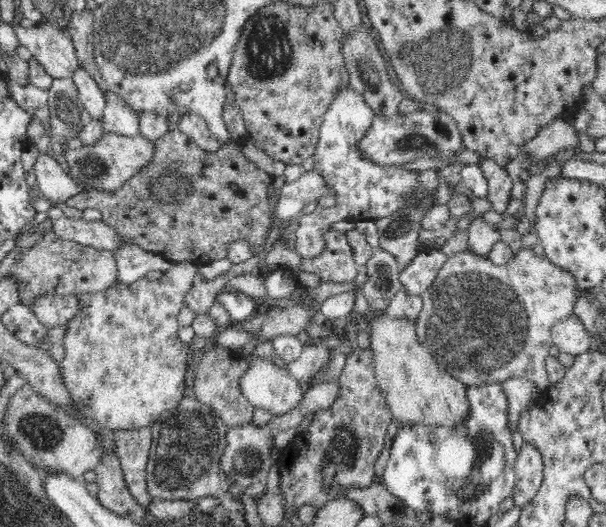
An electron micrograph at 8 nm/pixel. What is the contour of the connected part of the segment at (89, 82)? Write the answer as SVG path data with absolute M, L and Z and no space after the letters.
M84 68L76 70L71 78L76 84L78 98L81 100L88 119L102 121L105 108L104 92L100 90L98 84Z

